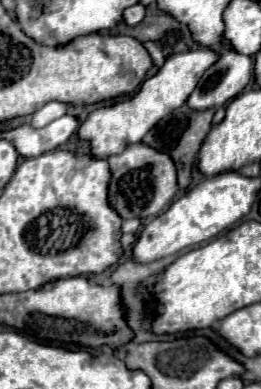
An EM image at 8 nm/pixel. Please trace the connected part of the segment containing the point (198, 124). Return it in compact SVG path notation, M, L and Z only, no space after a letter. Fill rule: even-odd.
M208 108L208 110L202 110L202 112L194 112L194 110L176 110L172 114L168 114L164 120L160 120L144 138L142 142L160 150L160 152L166 152L172 160L174 160L174 166L178 170L178 186L182 190L188 188L190 184L190 174L192 174L192 164L196 160L196 154L198 154L198 148L204 140L204 136L208 134L210 126L212 126L212 116L214 116L214 110Z

